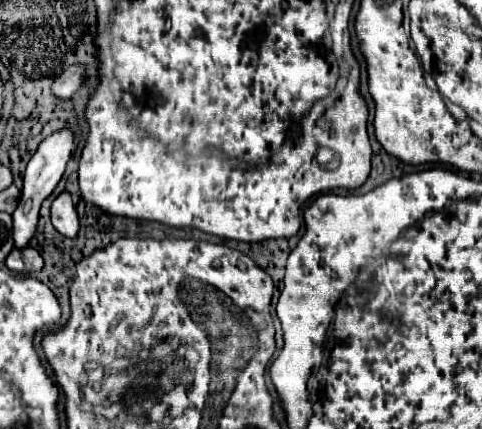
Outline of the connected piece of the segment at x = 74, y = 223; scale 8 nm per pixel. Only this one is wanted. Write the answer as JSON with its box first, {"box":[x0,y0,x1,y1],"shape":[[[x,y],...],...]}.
{"box":[52,191,78,237],"shape":[[[68,191],[60,193],[54,201],[52,201],[52,225],[64,235],[64,237],[76,237],[78,233],[78,215],[72,203],[72,197]]]}

